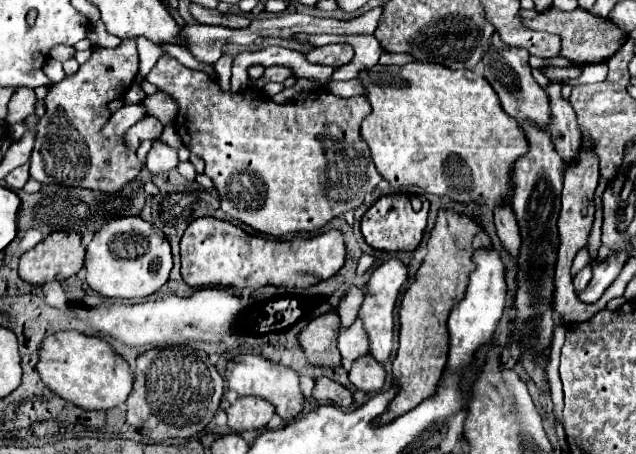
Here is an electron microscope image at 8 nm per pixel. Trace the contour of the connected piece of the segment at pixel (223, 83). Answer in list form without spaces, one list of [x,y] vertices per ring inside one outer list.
[[[224,55],[220,57],[216,63],[214,63],[214,69],[218,73],[218,81],[220,81],[220,87],[224,89],[230,89],[230,75],[232,75],[232,62],[233,58],[230,55]]]

